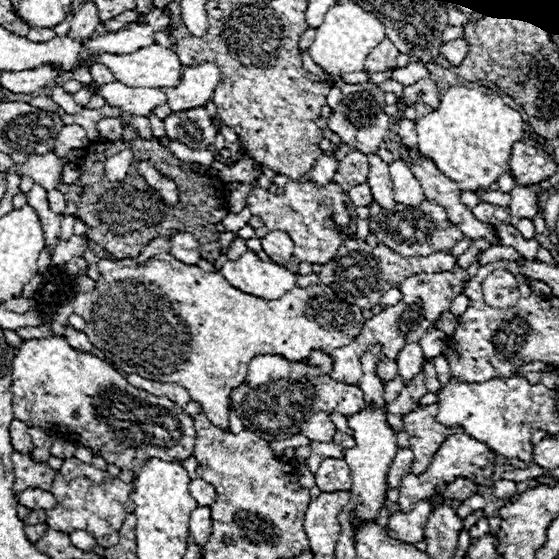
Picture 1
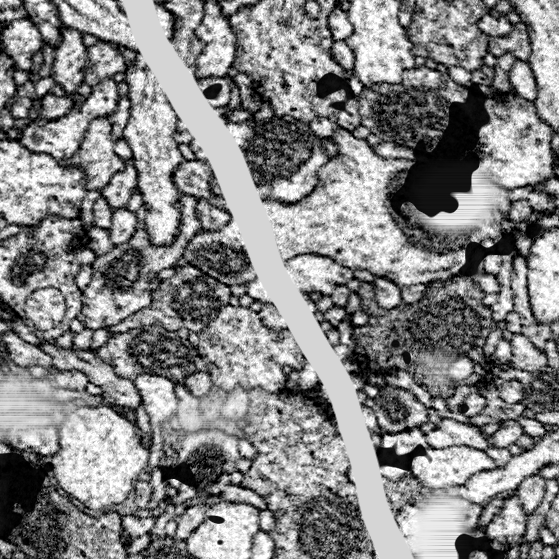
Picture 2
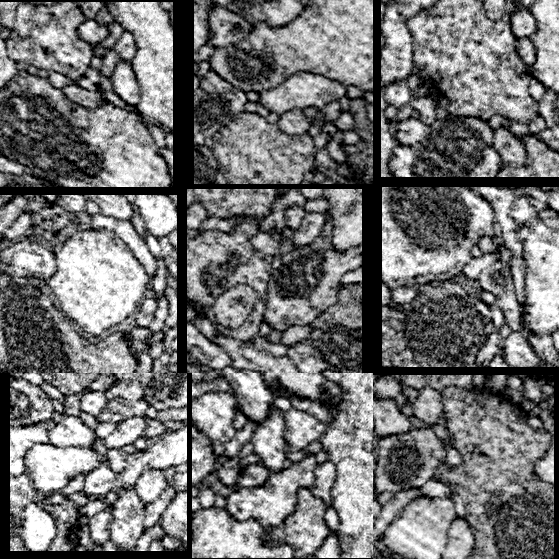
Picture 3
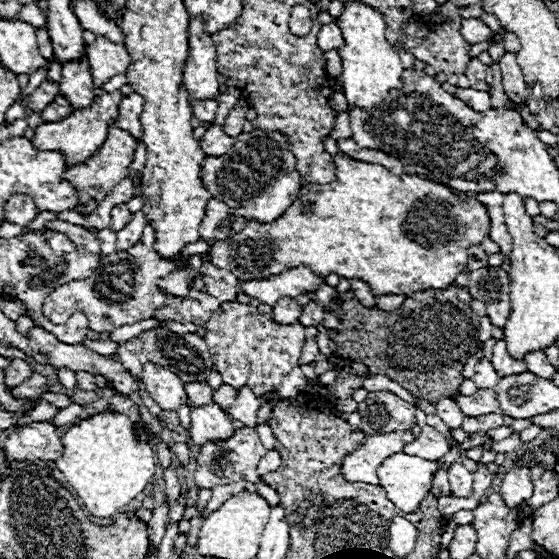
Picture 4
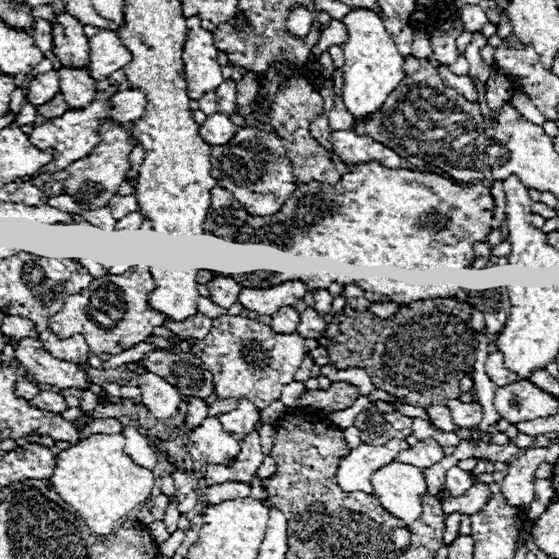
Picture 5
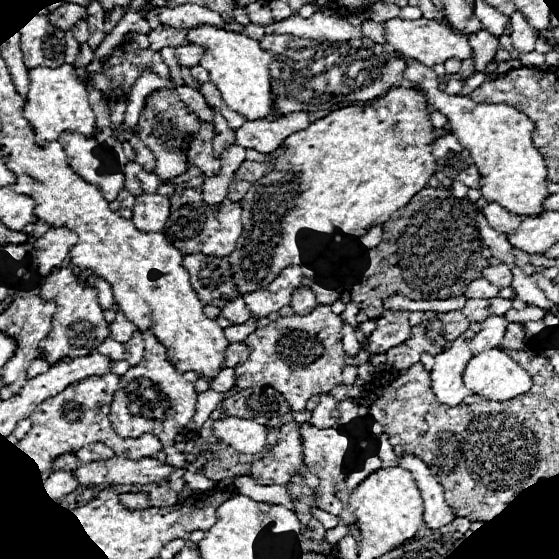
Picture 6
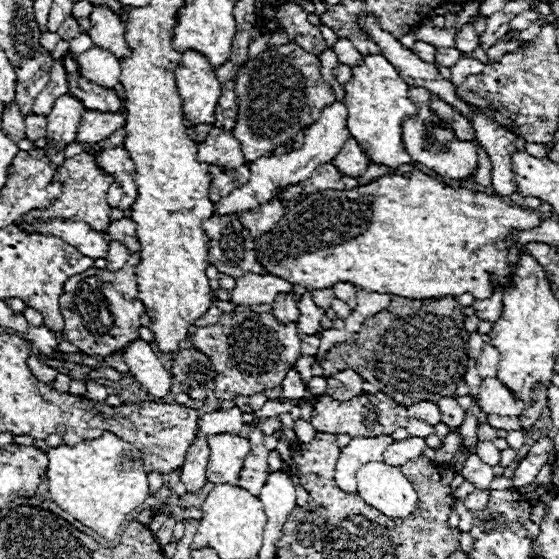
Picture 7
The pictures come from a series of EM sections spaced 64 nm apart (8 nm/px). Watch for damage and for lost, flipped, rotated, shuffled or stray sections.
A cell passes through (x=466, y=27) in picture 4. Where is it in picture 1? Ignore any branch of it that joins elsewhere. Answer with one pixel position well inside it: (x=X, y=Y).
(x=41, y=498)

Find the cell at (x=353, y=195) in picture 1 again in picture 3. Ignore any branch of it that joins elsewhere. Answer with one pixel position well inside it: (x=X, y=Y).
(x=385, y=389)

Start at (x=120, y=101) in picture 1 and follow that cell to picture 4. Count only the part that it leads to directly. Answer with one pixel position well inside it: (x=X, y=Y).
(x=432, y=445)

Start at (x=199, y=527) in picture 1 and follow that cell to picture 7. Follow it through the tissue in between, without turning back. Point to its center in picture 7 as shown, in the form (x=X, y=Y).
(x=347, y=55)

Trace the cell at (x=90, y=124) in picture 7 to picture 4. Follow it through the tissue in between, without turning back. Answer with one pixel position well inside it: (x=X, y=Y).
(x=130, y=108)

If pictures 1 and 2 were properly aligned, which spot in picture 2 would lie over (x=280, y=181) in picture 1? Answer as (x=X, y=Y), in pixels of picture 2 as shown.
(x=281, y=382)

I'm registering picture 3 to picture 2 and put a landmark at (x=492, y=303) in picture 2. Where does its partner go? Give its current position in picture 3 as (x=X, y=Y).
(x=494, y=300)

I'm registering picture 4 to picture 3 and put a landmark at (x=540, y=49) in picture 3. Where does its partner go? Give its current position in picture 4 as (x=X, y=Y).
(x=346, y=59)

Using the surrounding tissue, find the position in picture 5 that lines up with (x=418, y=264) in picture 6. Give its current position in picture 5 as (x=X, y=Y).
(x=399, y=359)

